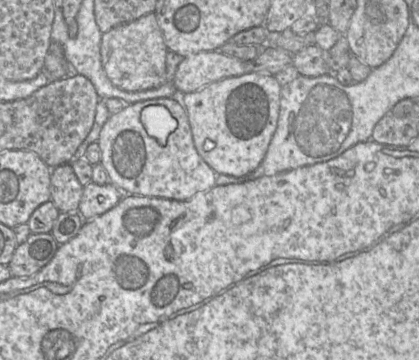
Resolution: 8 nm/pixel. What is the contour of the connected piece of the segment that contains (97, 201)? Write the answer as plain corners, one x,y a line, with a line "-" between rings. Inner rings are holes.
93,181
84,186
78,212
85,219
92,219
113,208
124,193
112,183
98,185

